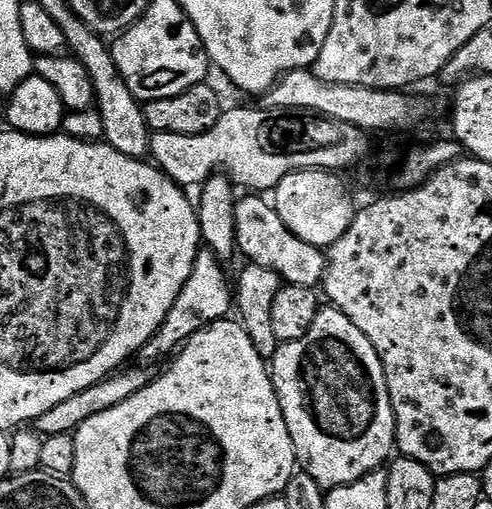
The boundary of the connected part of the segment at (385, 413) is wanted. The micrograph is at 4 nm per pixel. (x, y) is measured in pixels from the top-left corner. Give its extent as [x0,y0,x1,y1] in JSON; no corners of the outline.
[270,306,396,489]

